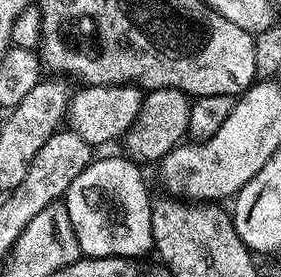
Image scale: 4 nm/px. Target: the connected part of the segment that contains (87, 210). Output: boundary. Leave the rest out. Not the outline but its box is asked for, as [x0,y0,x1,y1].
[64,157,154,259]

